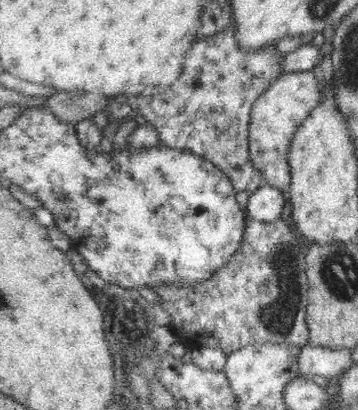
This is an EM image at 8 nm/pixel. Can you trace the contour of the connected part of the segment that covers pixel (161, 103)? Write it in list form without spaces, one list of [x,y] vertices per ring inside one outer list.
[[[231,25],[195,42],[183,60],[183,72],[169,92],[159,94],[155,104],[141,110],[141,114],[144,122],[157,130],[161,145],[189,150],[210,160],[224,171],[236,192],[243,196],[266,185],[250,159],[248,128],[254,102],[283,74],[281,62],[285,53],[279,53],[276,44],[251,52],[241,50],[235,32],[235,26]]]

